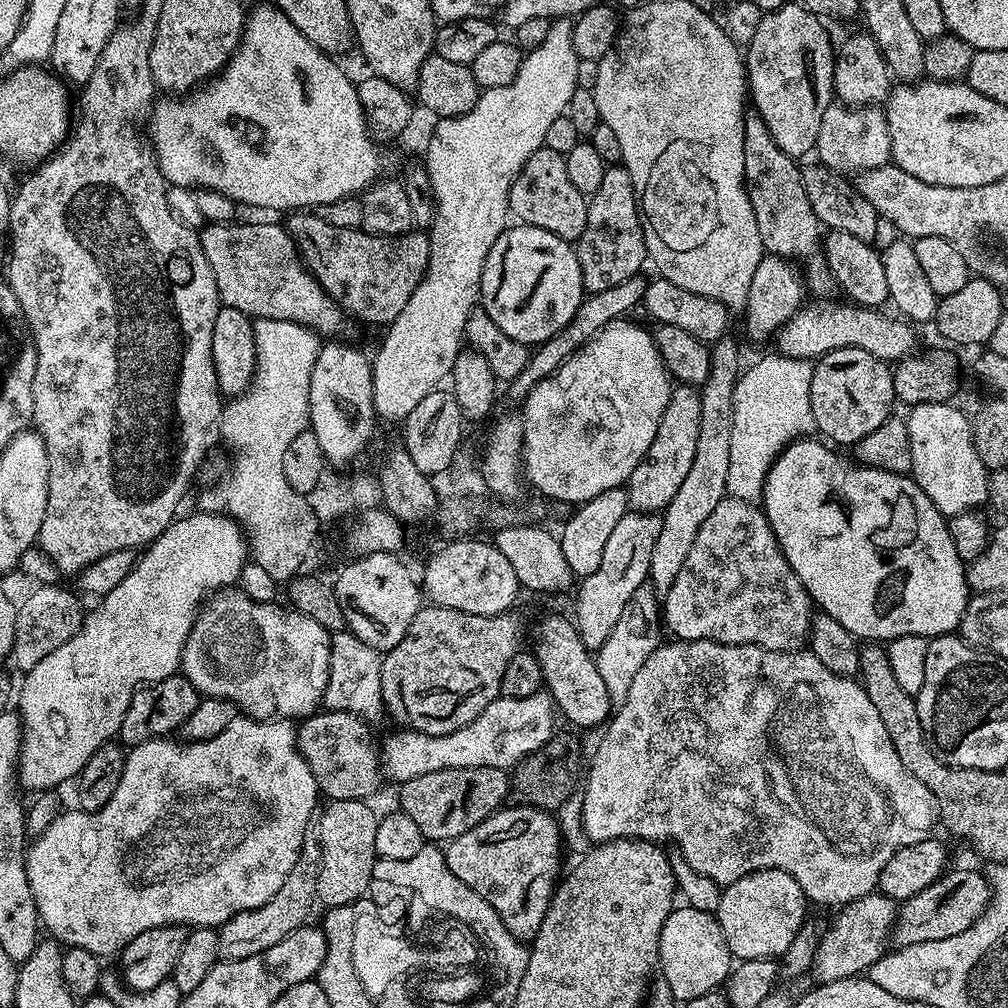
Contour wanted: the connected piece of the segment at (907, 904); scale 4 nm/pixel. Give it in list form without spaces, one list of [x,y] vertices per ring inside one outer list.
[[[956,868],[945,871],[940,879],[936,880],[926,890],[914,894],[914,898],[903,901],[899,905],[896,920],[892,923],[890,931],[890,940],[896,948],[905,948],[906,946],[918,946],[918,942],[938,942],[942,938],[954,938],[962,934],[973,924],[990,902],[990,885],[983,871],[971,872],[968,868]]]

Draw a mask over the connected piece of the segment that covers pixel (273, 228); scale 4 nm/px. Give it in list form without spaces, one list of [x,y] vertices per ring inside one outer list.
[[[208,224],[199,229],[202,250],[206,254],[206,262],[210,262],[210,270],[214,270],[214,282],[218,286],[221,305],[225,308],[242,310],[242,314],[261,320],[292,320],[303,328],[310,328],[324,338],[332,338],[346,321],[346,313],[308,271],[292,235],[287,227],[280,224]]]

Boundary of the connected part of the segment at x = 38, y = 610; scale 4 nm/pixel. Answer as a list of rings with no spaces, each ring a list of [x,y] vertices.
[[[53,582],[36,589],[23,601],[19,601],[16,609],[16,625],[14,626],[14,646],[12,647],[11,663],[16,663],[20,674],[26,674],[46,658],[46,654],[54,654],[58,646],[70,642],[74,634],[78,634],[80,624],[86,615],[85,609],[80,609],[80,600],[72,592],[59,588],[59,583]]]

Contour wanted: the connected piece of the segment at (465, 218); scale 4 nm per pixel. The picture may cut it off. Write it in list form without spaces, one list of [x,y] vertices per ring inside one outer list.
[[[561,18],[549,23],[542,46],[523,57],[517,76],[509,85],[481,91],[476,104],[461,116],[446,116],[435,121],[436,129],[428,140],[428,153],[422,164],[429,174],[429,185],[435,200],[435,216],[428,237],[428,268],[418,282],[410,302],[402,306],[402,314],[387,325],[384,345],[372,360],[372,401],[377,417],[402,422],[440,384],[452,375],[452,367],[466,344],[468,319],[480,304],[480,279],[490,246],[504,233],[510,220],[508,195],[514,178],[526,166],[530,154],[544,147],[546,129],[554,118],[565,115],[568,103],[577,88],[579,57],[571,42],[572,24]]]

